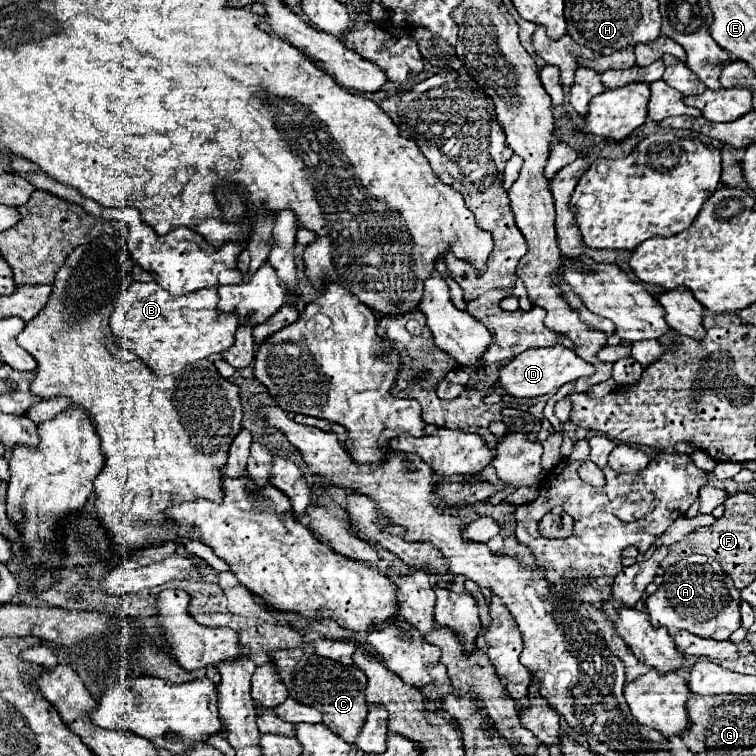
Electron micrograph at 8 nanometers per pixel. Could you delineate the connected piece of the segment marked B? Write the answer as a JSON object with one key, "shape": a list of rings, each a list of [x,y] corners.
{"shape":[[[134,282],[120,294],[116,310],[110,316],[110,328],[120,348],[134,352],[156,376],[166,376],[232,346],[238,320],[232,314],[220,312],[216,302],[216,288],[204,288],[188,296],[172,296],[156,282]]]}

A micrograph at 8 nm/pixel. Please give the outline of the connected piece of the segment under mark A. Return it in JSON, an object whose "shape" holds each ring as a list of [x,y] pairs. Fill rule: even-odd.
{"shape":[[[696,554],[690,560],[680,560],[670,568],[662,586],[658,586],[658,590],[648,596],[646,612],[650,614],[650,622],[654,626],[664,626],[670,634],[688,630],[700,638],[728,640],[730,634],[740,628],[740,592],[734,588],[730,576],[724,576],[716,560]],[[692,560],[702,560],[702,564]]]}

